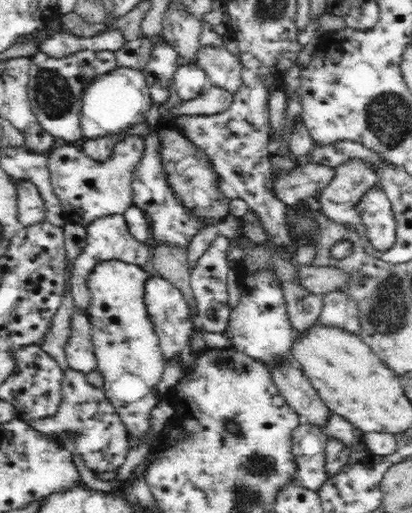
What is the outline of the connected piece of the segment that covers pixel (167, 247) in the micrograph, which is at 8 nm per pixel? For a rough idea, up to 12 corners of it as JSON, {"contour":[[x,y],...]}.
{"contour":[[156,244],[149,260],[159,276],[180,289],[196,314],[187,248]]}

